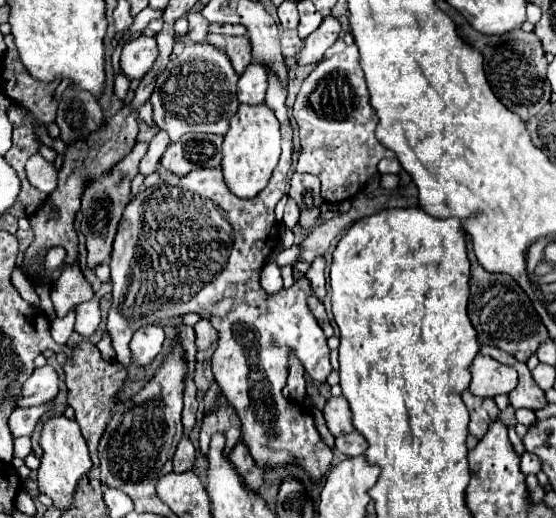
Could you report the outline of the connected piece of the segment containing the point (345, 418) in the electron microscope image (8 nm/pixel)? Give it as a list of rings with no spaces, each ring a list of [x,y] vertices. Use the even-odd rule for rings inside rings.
[[[330,397],[326,401],[322,413],[324,413],[326,425],[328,425],[328,429],[330,429],[330,433],[334,437],[340,437],[340,435],[346,435],[346,433],[354,431],[350,405],[348,405],[348,401],[344,397]]]

